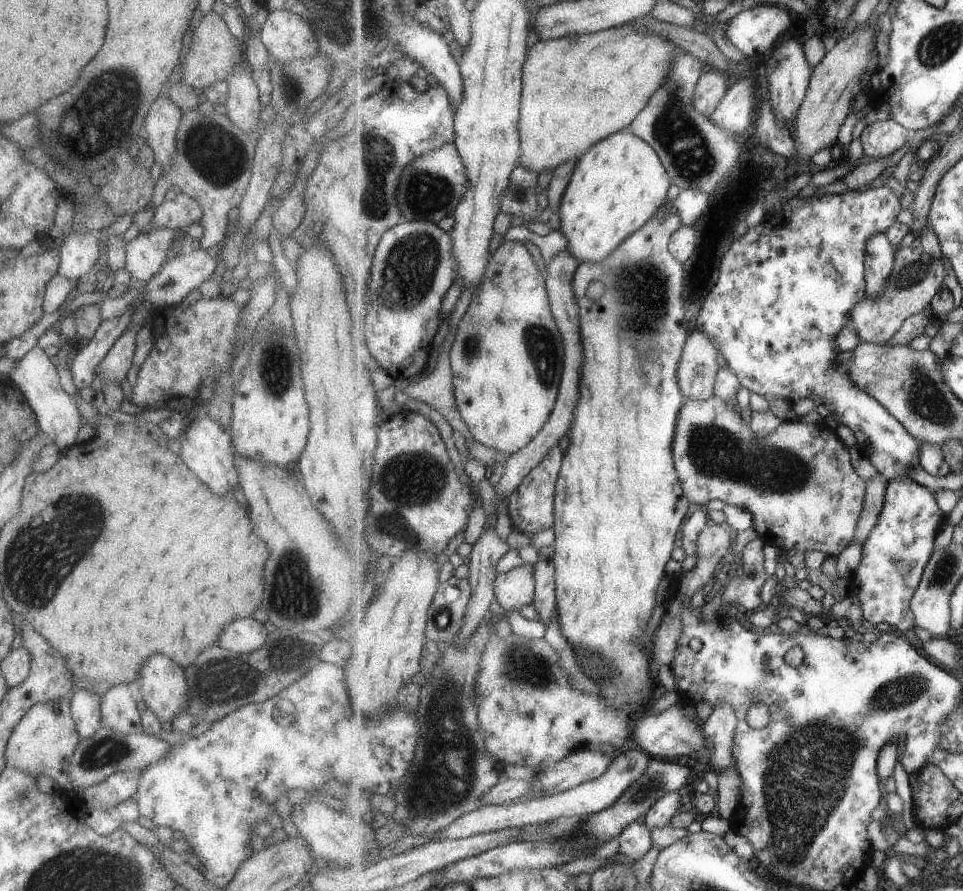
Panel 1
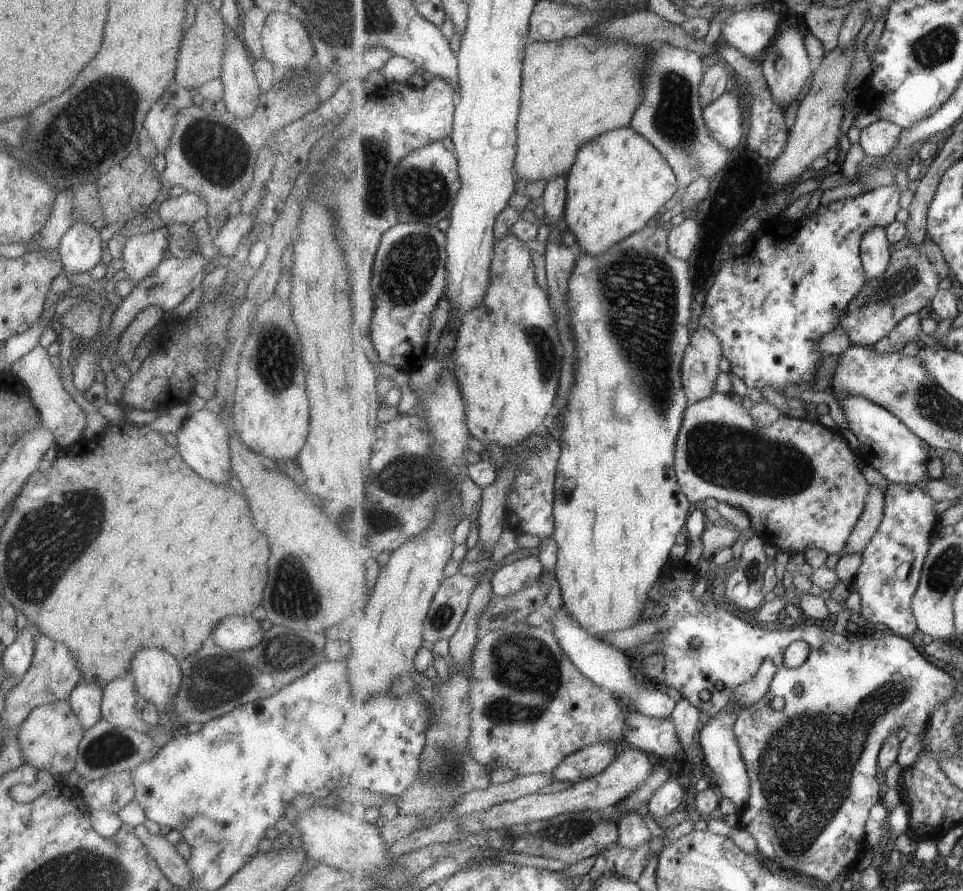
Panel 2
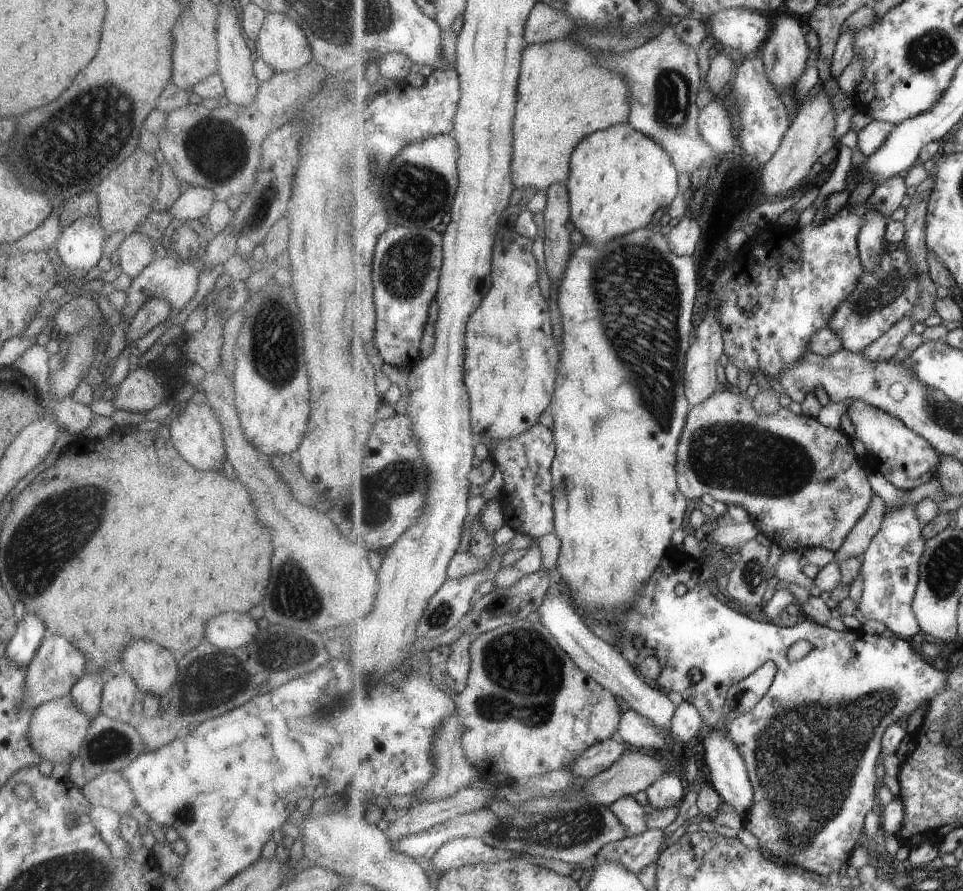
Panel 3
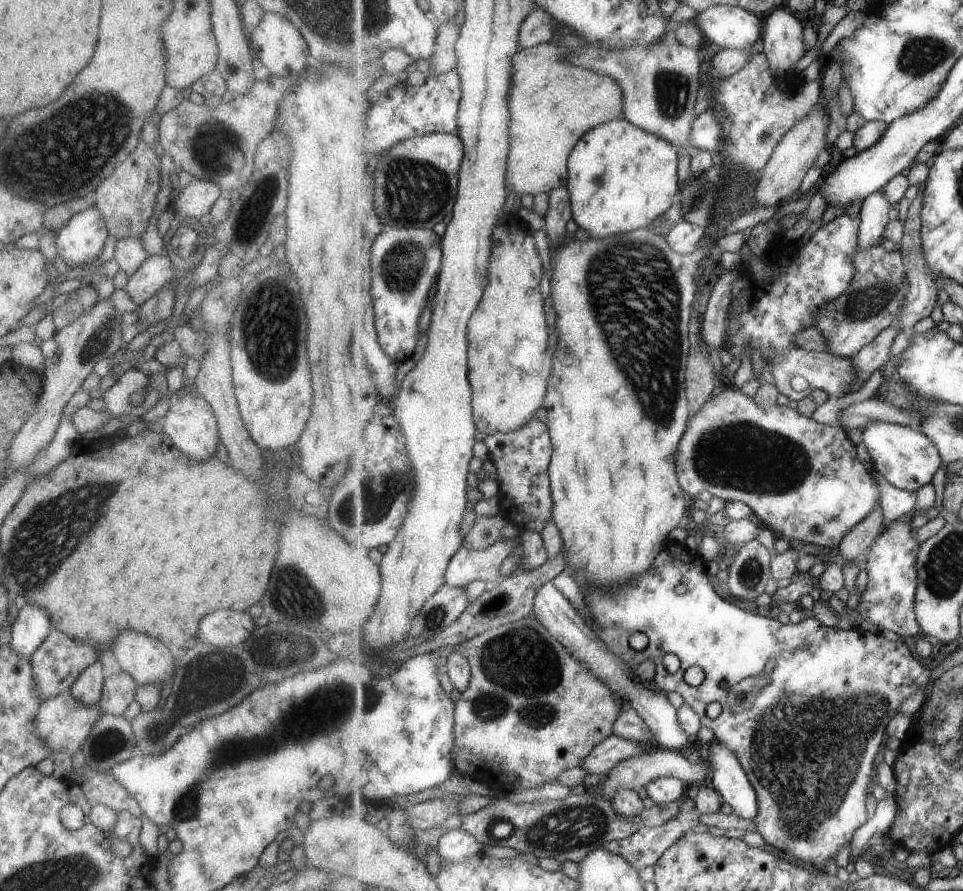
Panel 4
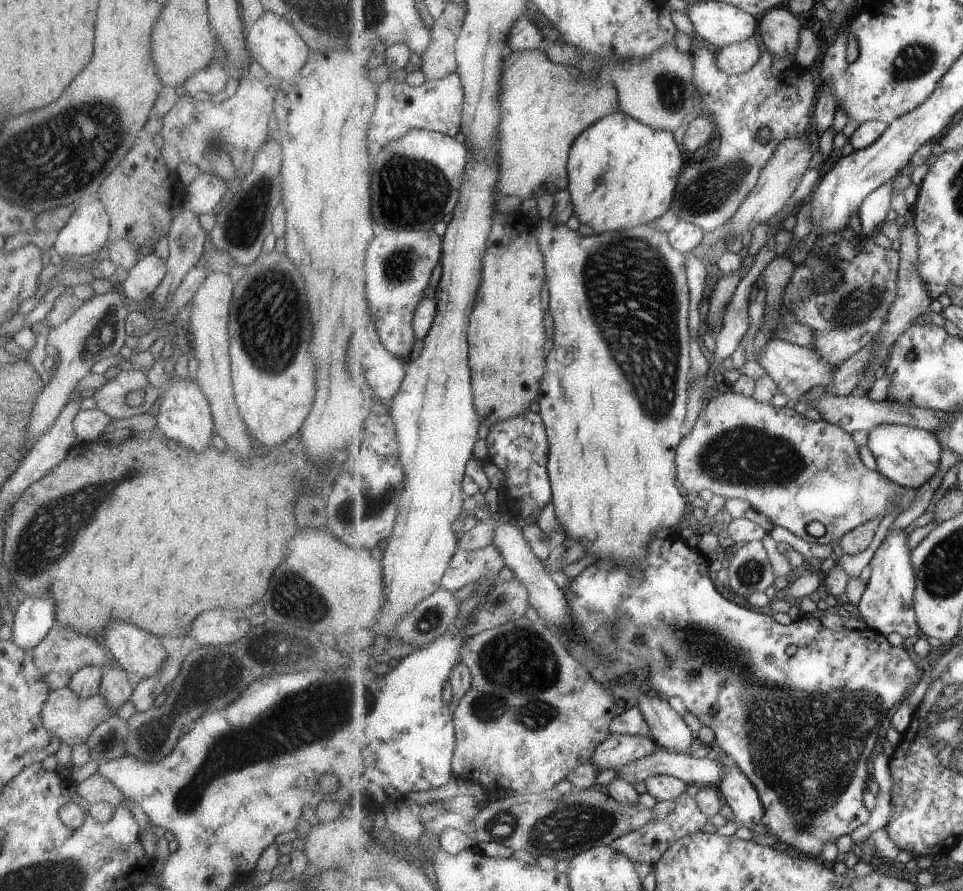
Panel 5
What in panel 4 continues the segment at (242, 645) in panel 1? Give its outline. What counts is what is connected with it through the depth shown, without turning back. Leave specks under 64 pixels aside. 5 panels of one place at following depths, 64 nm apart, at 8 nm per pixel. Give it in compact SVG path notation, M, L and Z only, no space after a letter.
M218 610L213 614L205 614L199 622L197 640L205 644L225 648L241 645L253 632L253 620L245 612Z

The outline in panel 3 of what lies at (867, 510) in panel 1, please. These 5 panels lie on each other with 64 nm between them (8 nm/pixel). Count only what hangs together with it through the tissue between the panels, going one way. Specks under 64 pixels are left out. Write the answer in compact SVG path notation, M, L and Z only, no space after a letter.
M875 494L868 511L857 523L857 526L854 526L854 529L846 538L844 545L831 561L837 563L841 559L863 556L872 543L873 537L881 530L887 512L885 500Z

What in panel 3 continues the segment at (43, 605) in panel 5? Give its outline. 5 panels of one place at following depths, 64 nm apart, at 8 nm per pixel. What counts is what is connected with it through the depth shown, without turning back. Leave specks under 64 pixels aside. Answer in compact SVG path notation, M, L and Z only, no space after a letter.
M24 612L22 620L16 624L15 634L5 645L4 655L13 663L26 667L46 632L42 622L34 614Z

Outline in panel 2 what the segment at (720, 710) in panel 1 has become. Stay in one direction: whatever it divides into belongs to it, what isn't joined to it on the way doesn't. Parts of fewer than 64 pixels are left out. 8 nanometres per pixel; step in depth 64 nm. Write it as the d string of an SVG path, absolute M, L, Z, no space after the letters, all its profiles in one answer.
M725 708L710 718L698 735L705 761L714 772L713 785L721 793L720 796L729 797L736 802L740 814L750 797L751 779L734 731L738 716L737 711L729 711Z

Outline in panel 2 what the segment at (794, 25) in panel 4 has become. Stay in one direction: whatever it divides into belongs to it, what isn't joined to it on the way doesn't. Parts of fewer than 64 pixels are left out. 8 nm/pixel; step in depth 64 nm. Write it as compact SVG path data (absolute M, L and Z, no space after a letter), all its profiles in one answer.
M786 27L781 29L773 44L769 45L765 50L761 63L773 96L784 109L789 106L789 102L799 98L799 94L803 92L803 88L809 82L809 76L812 76L814 72L813 68L811 68L811 60L809 54L807 54L803 36L799 34L797 29L787 29Z

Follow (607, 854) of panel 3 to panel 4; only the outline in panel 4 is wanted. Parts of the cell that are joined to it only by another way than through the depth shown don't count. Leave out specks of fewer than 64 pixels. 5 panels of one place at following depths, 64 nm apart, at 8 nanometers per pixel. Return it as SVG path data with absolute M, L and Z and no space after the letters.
M686 796L682 802L679 816L670 823L651 827L645 825L631 836L605 843L603 848L626 858L636 869L654 866L677 839L702 822L696 801Z

